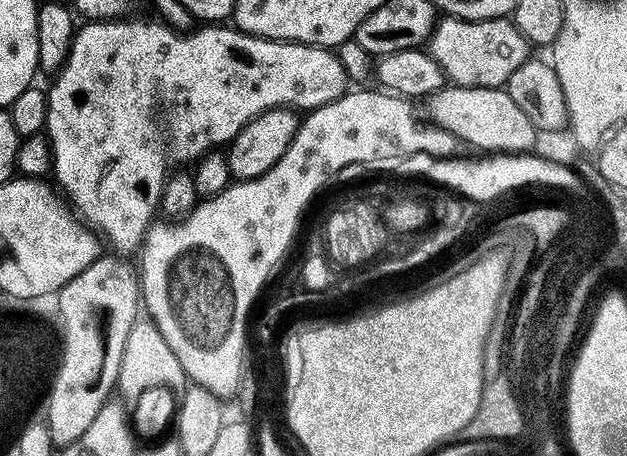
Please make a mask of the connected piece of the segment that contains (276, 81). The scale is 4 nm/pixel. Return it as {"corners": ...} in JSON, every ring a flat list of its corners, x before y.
{"corners":[[124,17,107,22,84,22,75,32,75,40,67,55,67,60,63,62,63,66,52,78,56,79,52,81,51,88,47,87,45,91,47,94,45,134,47,140,51,142,51,171,56,179,54,182,57,184,58,190,65,196,66,202,73,208,74,214,104,240,107,238,116,247,114,250,119,253,140,250,143,236,146,235,148,227,156,218,155,210,159,207,159,198,164,198,163,186,167,184,167,177,176,169,194,164,202,159,214,148,211,147,214,143,230,144,232,139,239,136,241,129,248,121,255,119,258,115,264,115,266,111,272,111,274,107,312,111,339,99,349,87,346,70,338,54,335,54,330,48,246,35,231,25,199,25,190,33,184,33,167,26,163,21,154,23,151,19,133,18]]}

